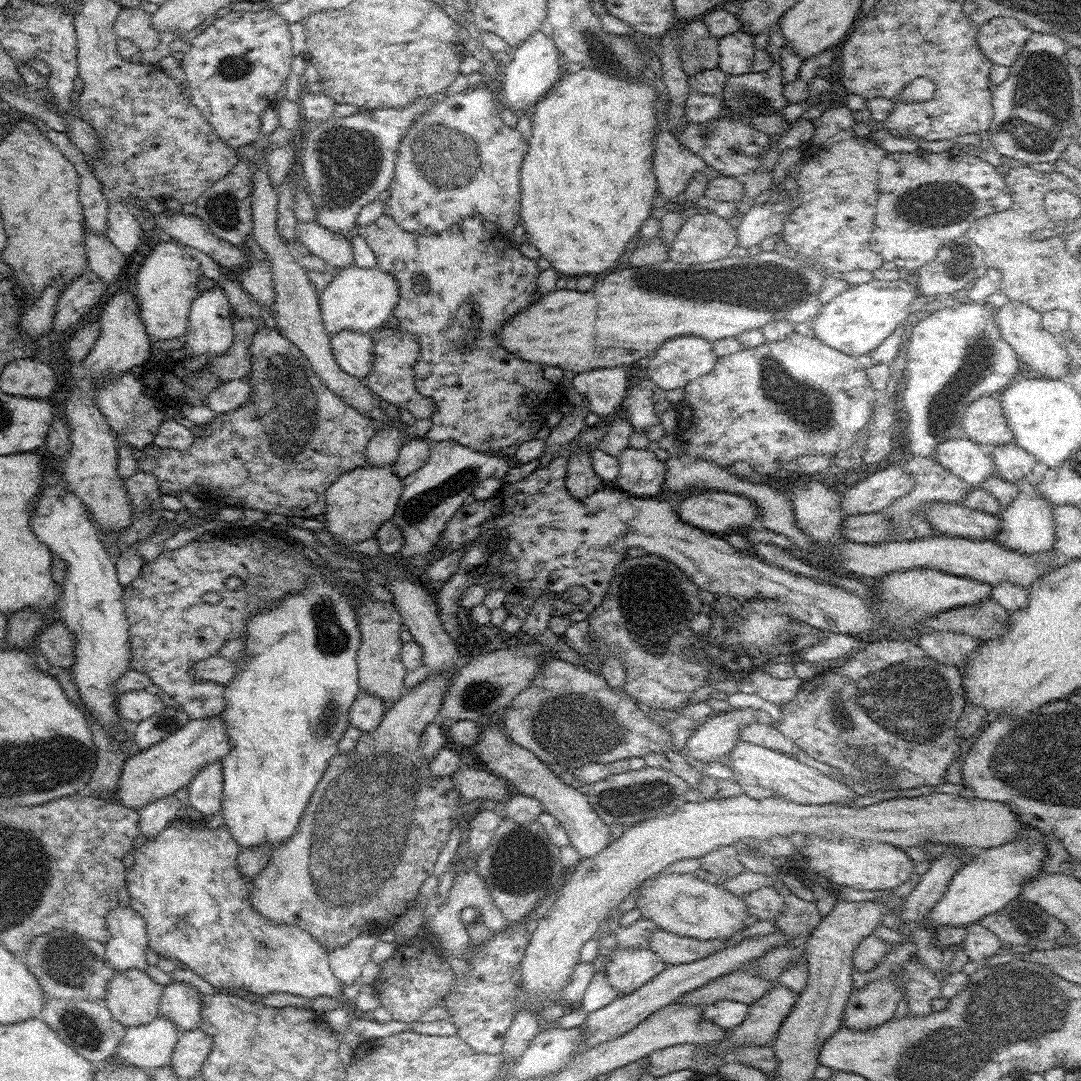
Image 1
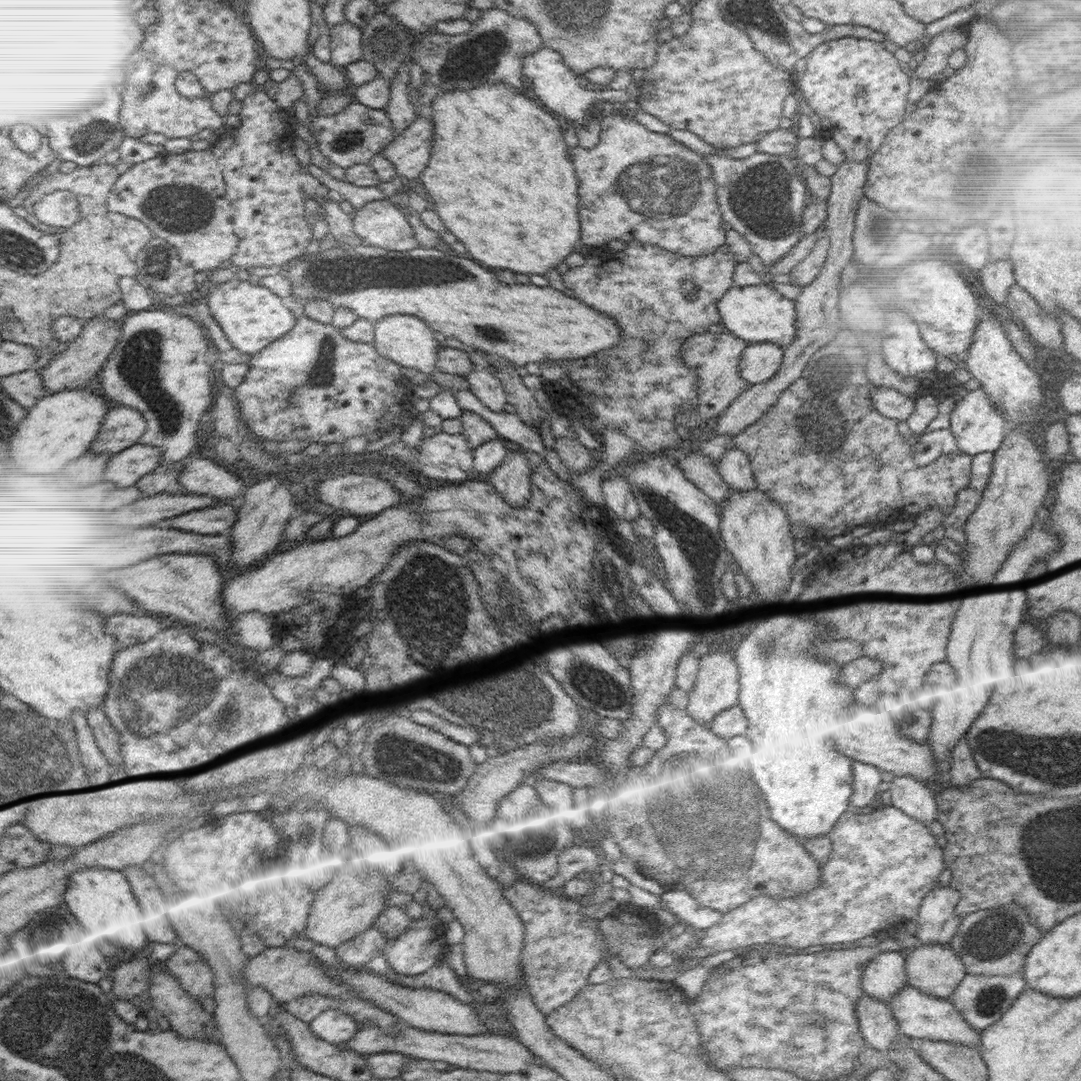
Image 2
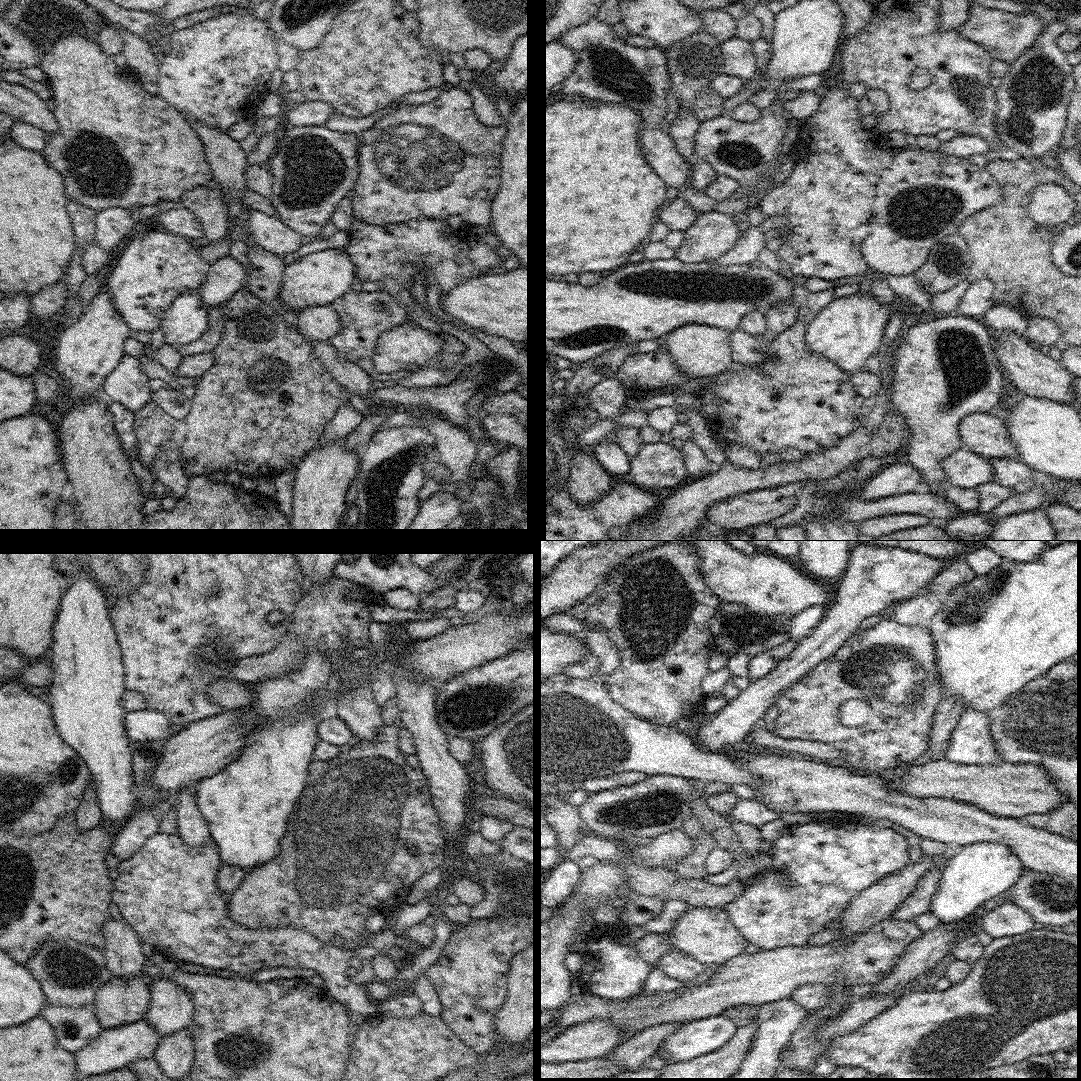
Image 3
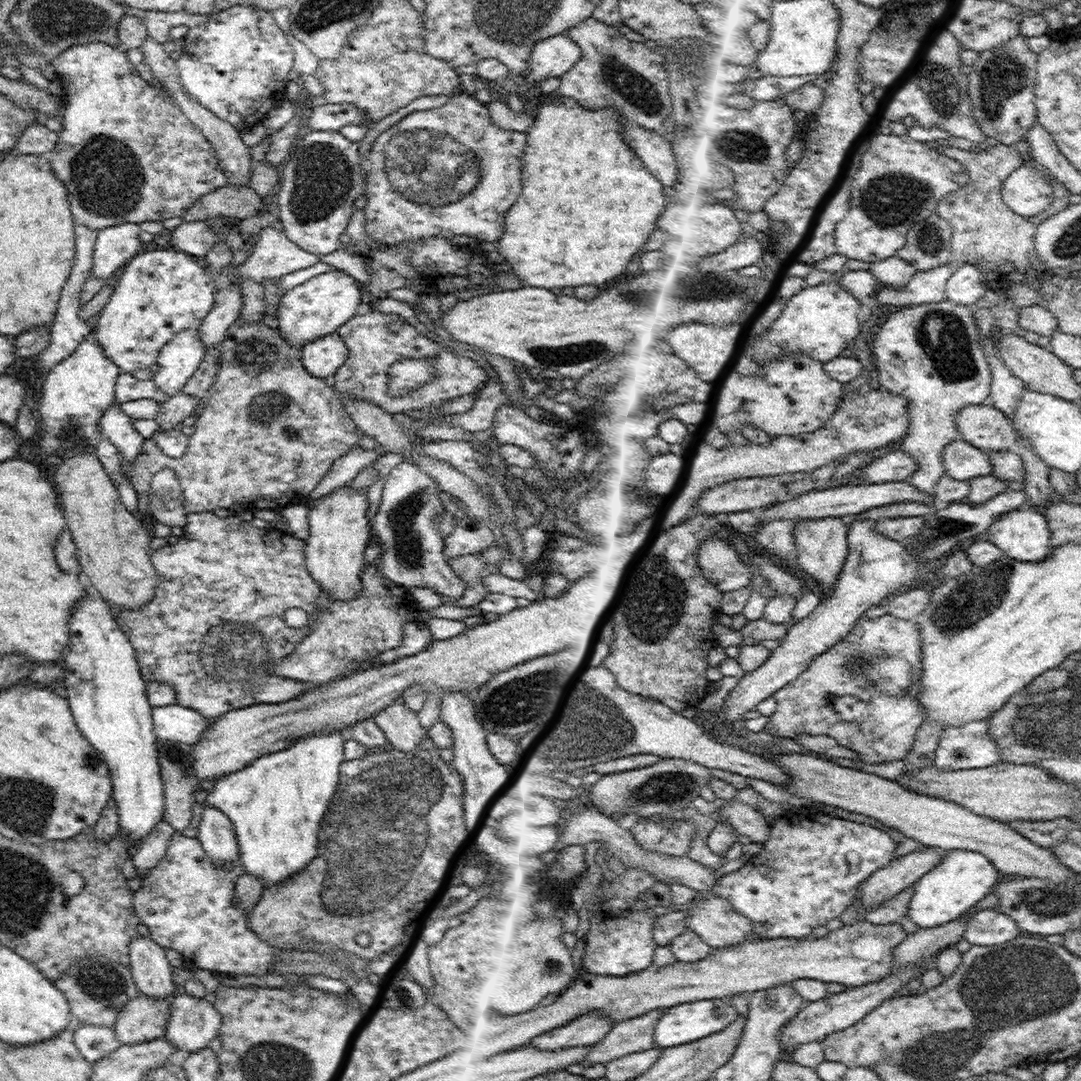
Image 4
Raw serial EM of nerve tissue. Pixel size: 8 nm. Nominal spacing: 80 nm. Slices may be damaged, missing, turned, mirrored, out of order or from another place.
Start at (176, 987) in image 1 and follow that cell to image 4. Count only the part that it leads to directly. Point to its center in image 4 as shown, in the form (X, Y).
(194, 1025)

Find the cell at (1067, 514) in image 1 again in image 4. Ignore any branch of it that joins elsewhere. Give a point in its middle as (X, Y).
(1070, 523)

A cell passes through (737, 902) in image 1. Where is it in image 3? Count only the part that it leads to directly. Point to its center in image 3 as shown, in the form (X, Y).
(703, 933)

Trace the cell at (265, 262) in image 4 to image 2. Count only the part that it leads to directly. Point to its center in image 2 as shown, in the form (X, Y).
(803, 273)

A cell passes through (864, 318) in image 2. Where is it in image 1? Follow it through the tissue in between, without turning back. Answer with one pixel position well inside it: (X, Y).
(258, 281)

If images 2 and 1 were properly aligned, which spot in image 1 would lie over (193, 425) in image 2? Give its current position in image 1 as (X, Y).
(915, 425)

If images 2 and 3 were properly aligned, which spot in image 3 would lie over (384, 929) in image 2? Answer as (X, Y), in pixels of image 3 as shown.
(651, 954)

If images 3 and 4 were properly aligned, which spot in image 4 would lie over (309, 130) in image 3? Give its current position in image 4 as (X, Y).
(324, 136)

